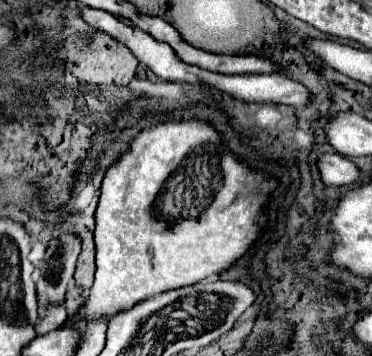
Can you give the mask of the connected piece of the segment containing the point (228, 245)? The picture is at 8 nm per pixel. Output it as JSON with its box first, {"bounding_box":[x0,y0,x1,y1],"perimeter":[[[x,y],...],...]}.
{"bounding_box":[77,119,279,319],"perimeter":[[[177,119],[177,121],[165,121],[165,123],[159,123],[155,127],[141,129],[133,137],[129,149],[107,169],[105,179],[101,183],[101,195],[99,195],[99,203],[95,209],[95,233],[93,233],[95,235],[95,249],[97,249],[97,259],[95,259],[97,273],[95,273],[95,283],[89,291],[87,303],[77,317],[81,317],[81,319],[95,319],[101,315],[111,317],[113,313],[129,309],[135,303],[149,299],[157,293],[185,287],[185,285],[193,285],[193,283],[203,281],[207,277],[217,277],[217,275],[225,273],[241,257],[245,257],[249,253],[249,249],[253,247],[253,243],[263,235],[263,229],[267,227],[267,221],[269,221],[267,213],[265,213],[265,205],[277,187],[279,187],[277,177],[273,177],[265,171],[259,171],[259,169],[251,169],[229,147],[225,147],[219,131],[211,123],[203,123],[201,119]]]}

